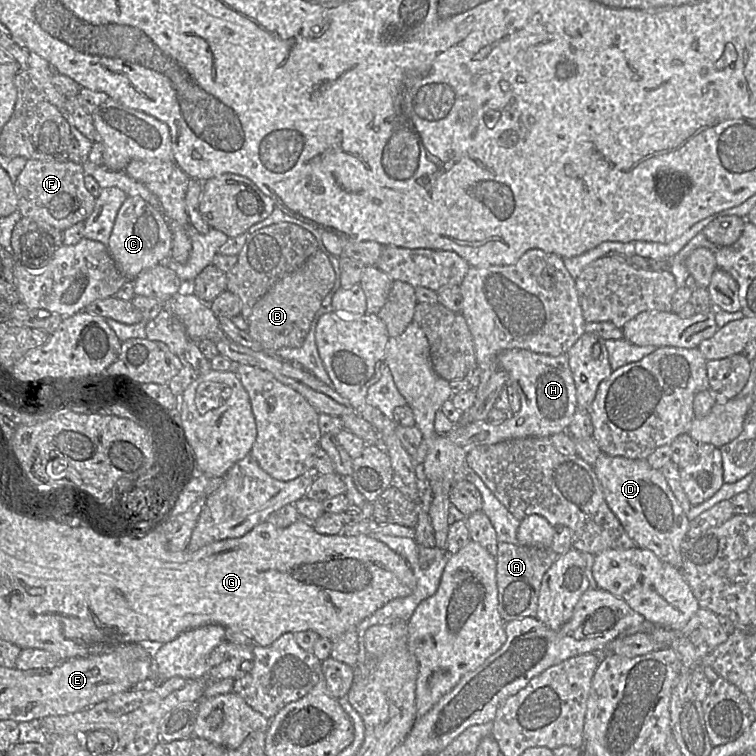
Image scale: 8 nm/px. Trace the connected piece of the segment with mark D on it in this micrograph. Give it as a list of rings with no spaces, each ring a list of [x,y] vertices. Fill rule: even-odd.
[[[601,453],[597,458],[593,468],[607,505],[637,547],[652,551],[659,559],[681,571],[682,557],[680,547],[689,529],[690,521],[687,519],[685,512],[660,470],[653,469],[646,459],[633,460],[624,457],[613,457],[604,453]]]

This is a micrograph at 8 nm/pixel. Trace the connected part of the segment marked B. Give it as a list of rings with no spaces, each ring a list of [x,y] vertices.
[[[318,250],[297,270],[276,283],[252,308],[249,315],[249,335],[258,341],[265,352],[303,345],[315,313],[326,296],[333,296],[341,287],[337,257]]]

